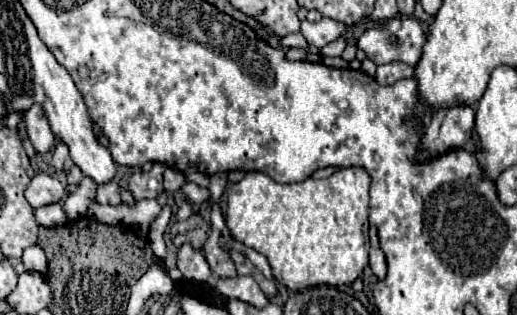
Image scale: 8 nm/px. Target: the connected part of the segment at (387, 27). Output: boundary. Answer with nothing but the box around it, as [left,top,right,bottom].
[357,17,425,65]

